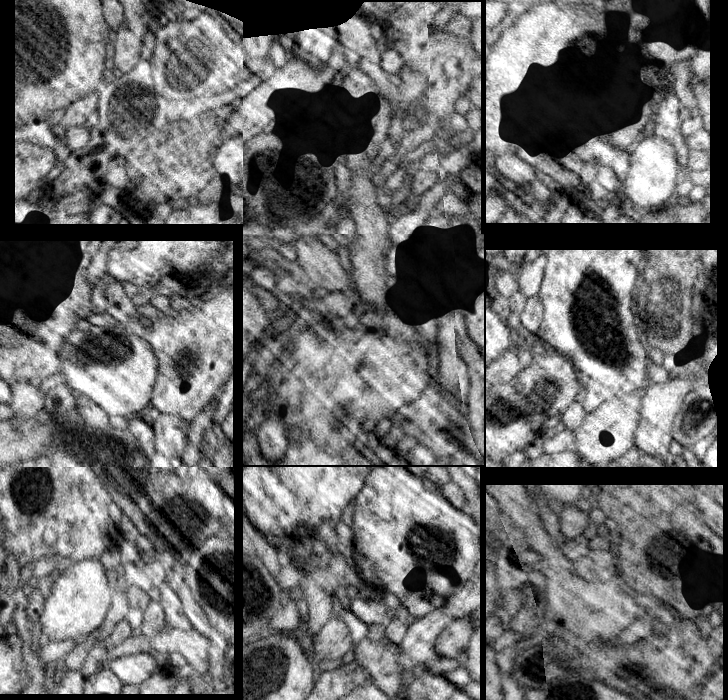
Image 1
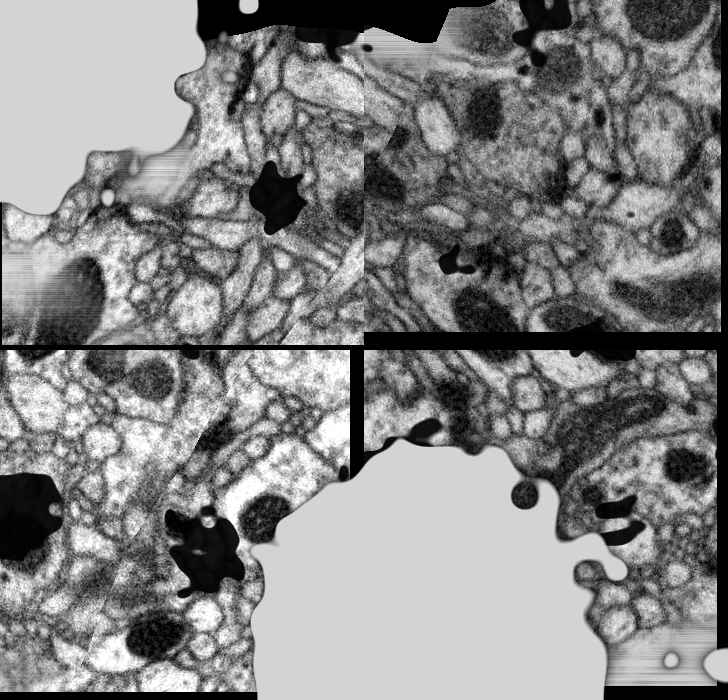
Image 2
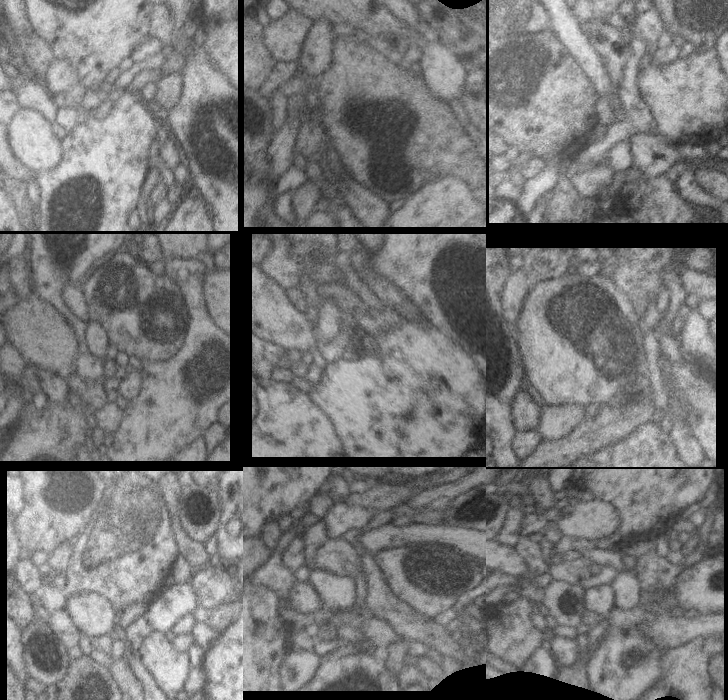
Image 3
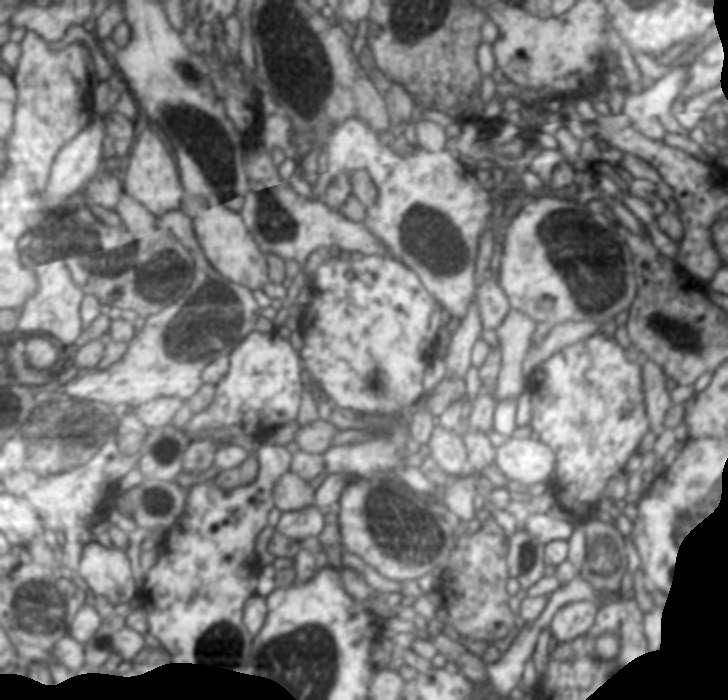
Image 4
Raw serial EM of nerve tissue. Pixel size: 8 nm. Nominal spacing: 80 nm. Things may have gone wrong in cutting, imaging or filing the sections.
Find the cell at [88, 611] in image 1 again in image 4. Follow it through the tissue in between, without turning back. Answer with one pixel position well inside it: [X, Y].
[530, 463]

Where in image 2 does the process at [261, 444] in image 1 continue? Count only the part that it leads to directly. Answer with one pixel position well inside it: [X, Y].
[399, 377]

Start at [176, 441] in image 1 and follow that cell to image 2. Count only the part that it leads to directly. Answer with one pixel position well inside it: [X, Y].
[529, 395]

